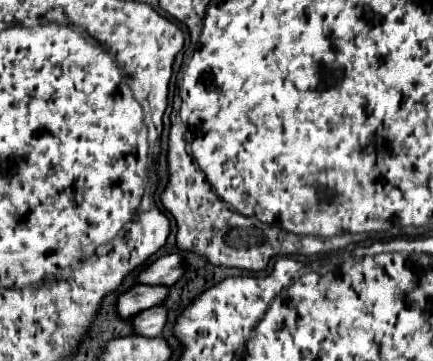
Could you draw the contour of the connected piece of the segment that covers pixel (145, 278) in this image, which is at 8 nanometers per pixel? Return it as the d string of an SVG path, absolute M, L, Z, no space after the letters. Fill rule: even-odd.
M168 254L168 256L158 258L156 262L152 262L146 270L142 270L138 276L138 282L172 286L184 276L184 272L186 272L186 268L182 264L182 256L180 254Z

